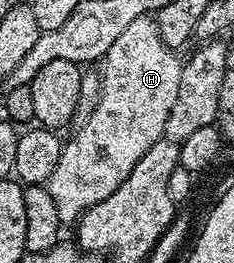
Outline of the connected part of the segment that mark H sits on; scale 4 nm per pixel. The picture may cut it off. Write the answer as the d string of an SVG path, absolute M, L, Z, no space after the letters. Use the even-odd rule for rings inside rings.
M152 16L135 19L135 23L131 23L131 27L127 27L127 31L123 31L123 35L119 35L119 39L115 39L115 43L111 43L111 47L106 51L103 58L105 70L101 69L99 73L102 83L102 98L99 100L99 107L92 112L87 127L78 133L73 133L70 136L70 141L66 140L62 144L59 163L56 164L55 171L51 172L51 177L47 182L51 200L59 210L59 219L63 223L76 223L87 210L95 207L95 203L103 203L103 199L108 199L109 196L115 195L115 191L119 191L123 179L127 179L127 175L131 175L131 171L135 171L135 163L139 163L139 159L143 159L143 155L147 155L147 151L151 151L151 147L155 147L155 143L164 138L165 128L167 127L167 115L171 115L171 107L175 104L175 95L179 95L179 79L181 78L182 62L180 60L177 61L177 57L178 54L174 50L169 49L167 43L163 43L163 39L159 35L157 22Z

